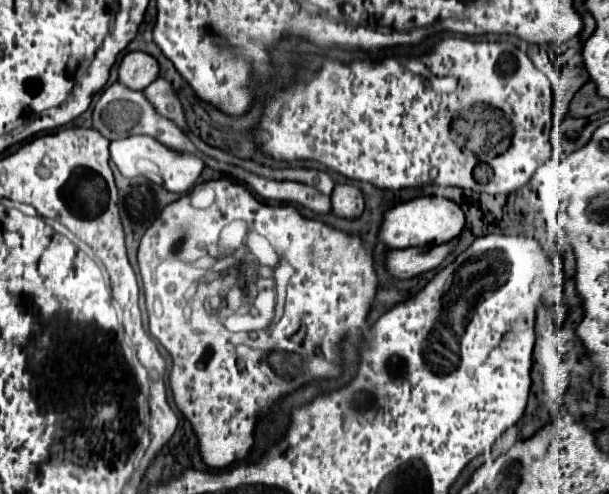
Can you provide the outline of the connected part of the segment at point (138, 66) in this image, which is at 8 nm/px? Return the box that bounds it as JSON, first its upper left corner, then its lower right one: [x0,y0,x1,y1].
[118,52,158,90]

